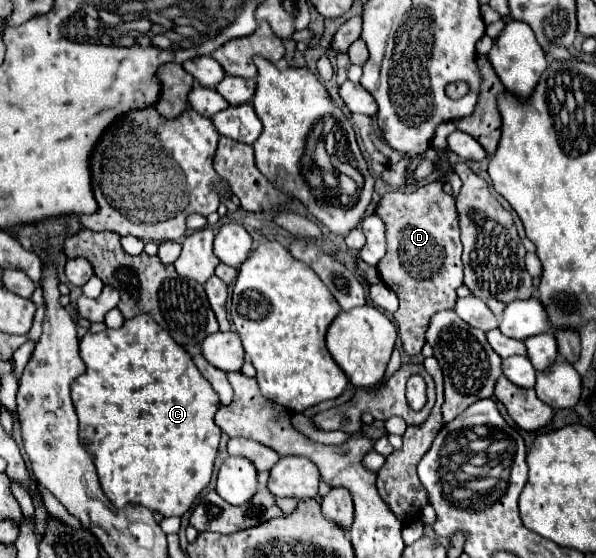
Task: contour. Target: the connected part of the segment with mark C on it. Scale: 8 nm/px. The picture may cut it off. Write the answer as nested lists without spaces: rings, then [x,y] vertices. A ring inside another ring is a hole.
[[[140,315],[134,319],[124,321],[124,325],[120,329],[106,329],[102,333],[86,333],[80,341],[80,357],[86,363],[86,373],[80,375],[74,383],[72,383],[72,403],[80,421],[80,435],[84,439],[84,443],[88,445],[88,449],[94,453],[94,465],[98,471],[98,479],[102,485],[102,491],[106,493],[106,497],[116,505],[116,507],[124,507],[126,503],[140,503],[148,509],[156,509],[162,515],[170,517],[182,517],[194,503],[194,499],[198,497],[198,493],[210,483],[210,475],[212,475],[212,467],[214,467],[214,459],[218,453],[218,445],[220,445],[220,427],[214,423],[214,415],[220,409],[220,401],[216,397],[216,391],[212,389],[212,385],[208,385],[208,381],[200,375],[200,371],[196,369],[192,357],[184,351],[182,345],[176,345],[176,341],[172,341],[172,337],[168,337],[168,333],[164,333],[164,329],[160,329],[160,325],[156,325],[152,321],[150,315]]]

